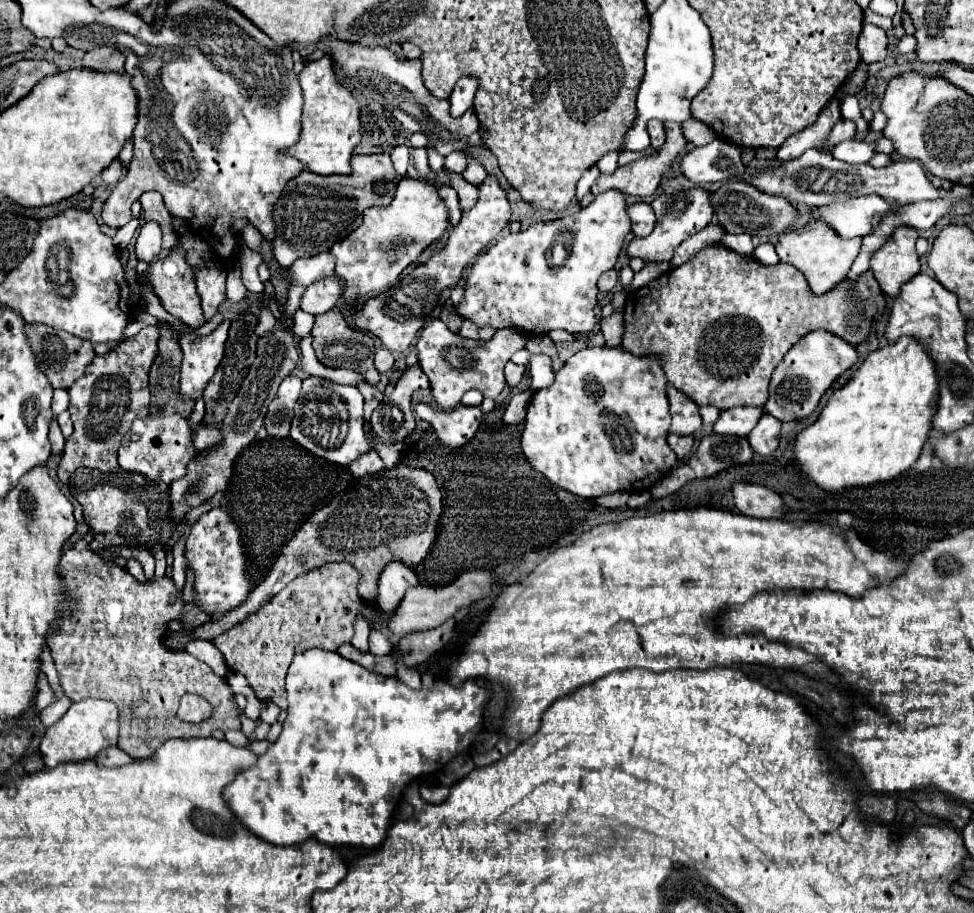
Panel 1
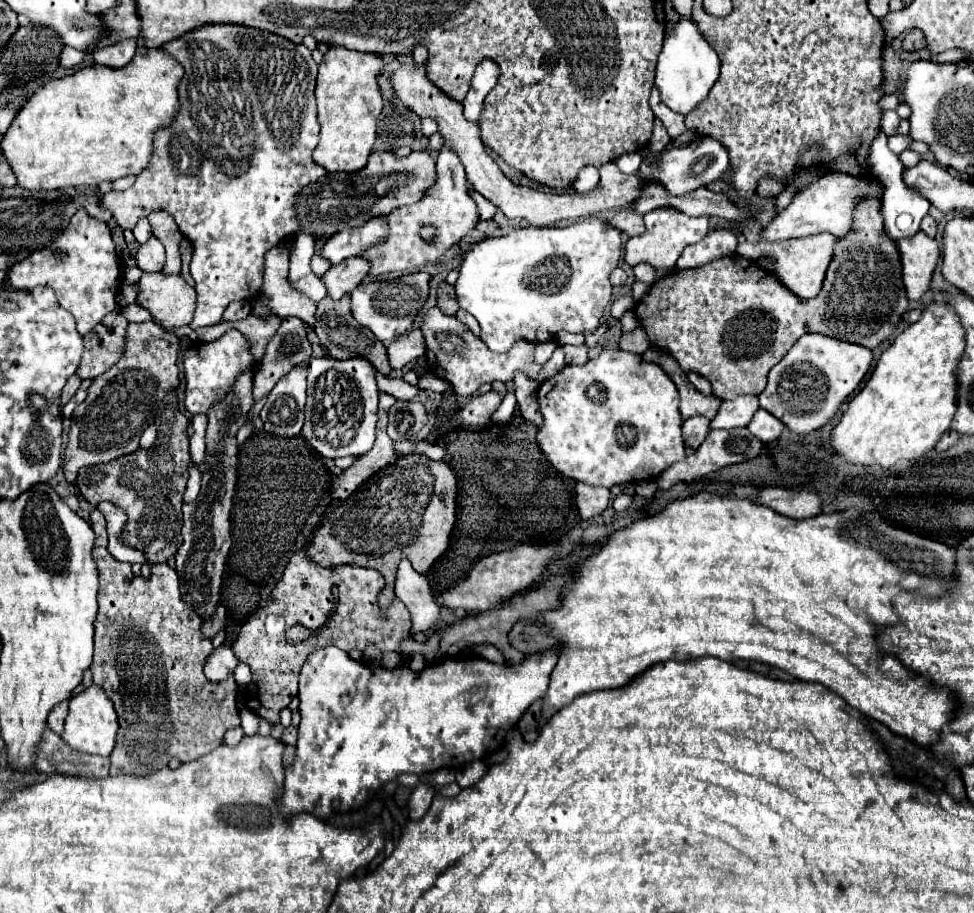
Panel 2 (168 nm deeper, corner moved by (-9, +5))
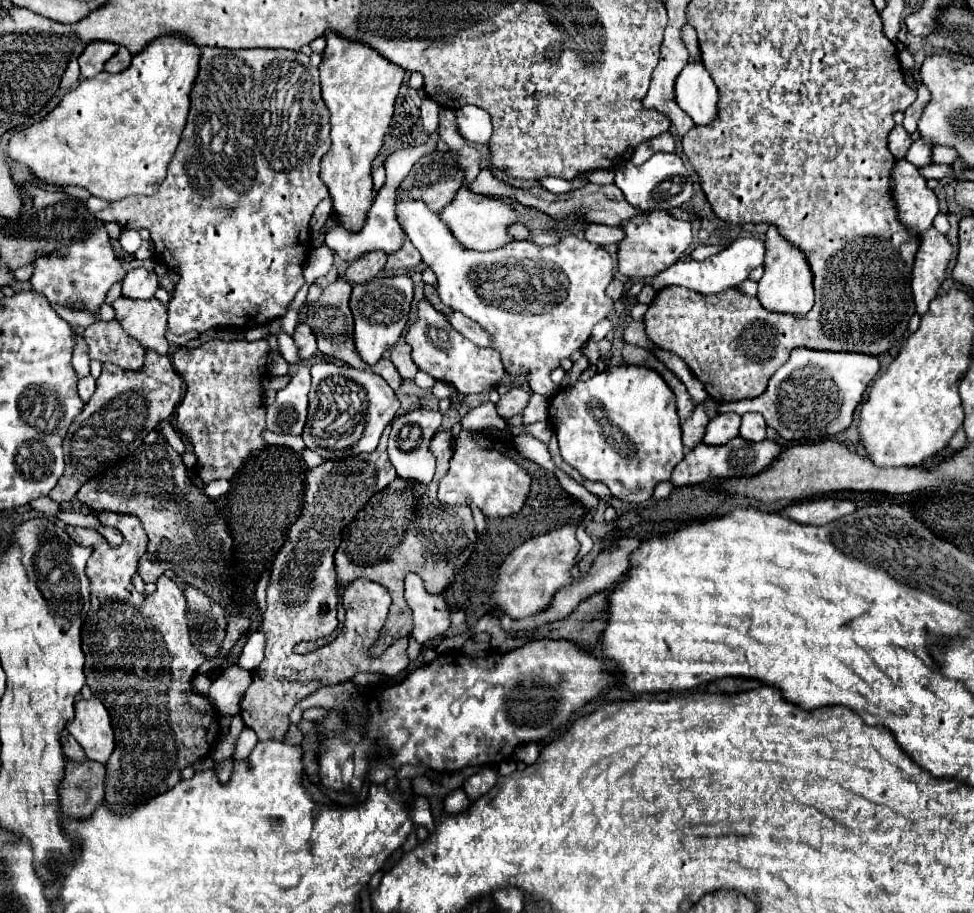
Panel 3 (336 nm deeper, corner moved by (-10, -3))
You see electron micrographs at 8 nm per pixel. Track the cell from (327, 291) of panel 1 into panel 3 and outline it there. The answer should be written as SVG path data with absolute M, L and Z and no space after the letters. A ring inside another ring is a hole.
M369 252L369 254L361 256L359 260L351 262L349 268L343 272L343 278L353 284L365 284L383 270L383 264L385 264L383 252Z

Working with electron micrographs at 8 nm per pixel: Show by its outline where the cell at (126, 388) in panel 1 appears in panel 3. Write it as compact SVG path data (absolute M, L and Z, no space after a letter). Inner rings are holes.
M145 350L145 364L133 372L133 370L121 370L115 368L113 364L103 366L103 374L97 380L97 390L91 396L91 400L85 404L83 412L73 420L69 434L63 440L63 450L65 450L65 472L59 478L57 486L49 494L55 502L63 504L75 498L77 490L91 478L103 472L103 468L109 468L111 464L117 464L119 460L127 458L133 454L145 440L145 436L157 428L157 424L165 418L169 418L175 412L175 406L179 404L183 396L183 380L175 372L175 366L171 362L171 356L163 356L155 350Z

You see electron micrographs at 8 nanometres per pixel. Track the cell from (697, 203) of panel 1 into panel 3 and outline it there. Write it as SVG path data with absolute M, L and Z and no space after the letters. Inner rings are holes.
M651 210L621 226L625 240L619 242L619 272L633 280L647 280L673 266L693 242L691 224L669 216L665 210Z

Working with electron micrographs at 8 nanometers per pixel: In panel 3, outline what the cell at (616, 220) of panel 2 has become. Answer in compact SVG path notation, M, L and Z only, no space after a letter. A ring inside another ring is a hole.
M589 224L585 230L585 238L595 244L617 244L619 240L625 238L623 228L617 226L605 226L605 224Z

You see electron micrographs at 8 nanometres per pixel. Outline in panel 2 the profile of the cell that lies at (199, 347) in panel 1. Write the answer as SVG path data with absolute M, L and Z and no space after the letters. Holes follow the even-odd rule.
M228 330L214 342L196 344L194 348L186 350L184 354L184 376L186 376L186 398L184 406L190 414L208 414L210 406L220 402L224 394L234 386L234 380L238 374L244 372L244 368L254 366L254 356L250 352L248 338L238 330Z

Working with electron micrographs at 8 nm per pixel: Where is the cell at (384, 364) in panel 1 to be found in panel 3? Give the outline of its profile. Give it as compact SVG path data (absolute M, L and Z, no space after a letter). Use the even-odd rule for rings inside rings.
M405 340L395 344L395 348L389 354L389 360L393 362L393 366L397 368L401 378L415 378L419 368L415 366L415 362L411 358L411 348L409 348L409 344Z

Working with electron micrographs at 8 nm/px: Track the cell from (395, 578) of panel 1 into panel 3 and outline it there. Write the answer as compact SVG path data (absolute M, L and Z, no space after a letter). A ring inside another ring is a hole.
M409 572L405 576L405 600L413 612L411 638L419 644L443 636L451 626L449 608L443 596L429 594L423 588L423 580L415 572Z

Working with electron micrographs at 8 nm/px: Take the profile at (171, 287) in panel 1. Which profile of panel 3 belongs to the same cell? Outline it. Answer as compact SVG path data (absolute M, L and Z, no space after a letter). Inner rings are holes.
M117 298L111 304L117 312L117 320L129 336L135 336L143 348L169 354L171 342L167 340L167 308L157 300Z

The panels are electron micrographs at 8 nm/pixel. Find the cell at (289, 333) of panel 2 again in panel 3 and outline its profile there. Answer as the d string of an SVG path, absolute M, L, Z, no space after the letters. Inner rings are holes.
M299 324L293 332L293 340L295 340L295 346L299 350L299 356L305 358L305 356L313 356L317 352L317 340L311 332L311 328L307 324Z

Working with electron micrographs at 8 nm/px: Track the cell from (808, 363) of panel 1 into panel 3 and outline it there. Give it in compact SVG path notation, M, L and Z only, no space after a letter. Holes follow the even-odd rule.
M795 348L789 360L771 376L767 390L759 398L743 402L723 402L721 412L759 412L783 440L819 440L845 430L869 382L877 376L879 362L875 356L853 352L823 352Z

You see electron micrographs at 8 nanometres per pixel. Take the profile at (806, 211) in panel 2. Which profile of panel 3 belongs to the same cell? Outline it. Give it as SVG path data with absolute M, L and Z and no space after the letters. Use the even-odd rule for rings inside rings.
M753 236L737 238L721 254L709 256L703 262L695 262L695 260L693 262L681 262L679 260L671 268L667 268L667 270L659 272L657 276L653 276L649 280L649 286L653 290L663 290L663 288L675 284L675 286L685 286L685 288L701 292L701 294L715 294L715 292L739 286L755 266L763 264L763 256L765 256L765 238L753 238Z

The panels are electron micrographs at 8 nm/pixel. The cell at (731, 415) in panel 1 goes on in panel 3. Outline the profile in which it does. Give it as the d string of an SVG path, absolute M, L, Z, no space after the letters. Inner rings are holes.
M735 412L719 414L709 422L703 442L707 442L707 444L725 444L727 440L731 440L739 434L739 428L741 428L741 416L739 414L735 414Z

